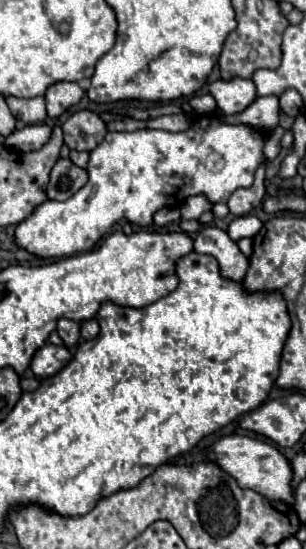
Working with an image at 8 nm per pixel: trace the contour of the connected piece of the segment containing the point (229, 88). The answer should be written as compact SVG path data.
M250 79L214 81L210 85L210 95L216 99L222 113L240 113L256 99L256 87Z

